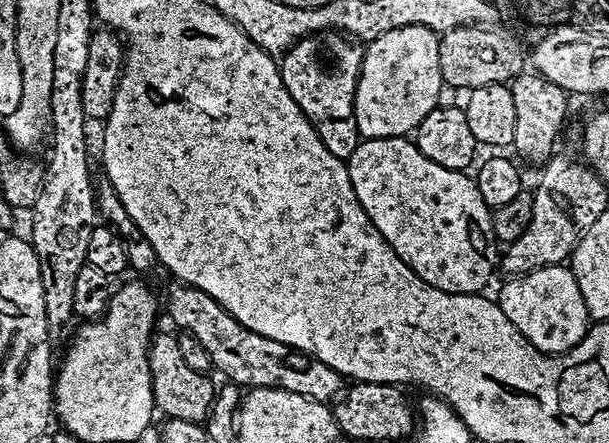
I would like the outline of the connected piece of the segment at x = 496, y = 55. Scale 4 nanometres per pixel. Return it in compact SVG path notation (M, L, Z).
M466 27L453 29L450 32L440 34L435 45L435 69L447 84L453 89L465 89L472 91L479 87L491 87L492 85L504 85L512 82L513 78L520 77L527 65L527 53L520 49L509 37L496 33L493 27Z

